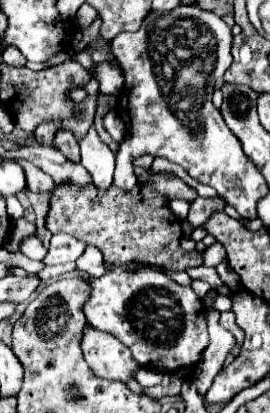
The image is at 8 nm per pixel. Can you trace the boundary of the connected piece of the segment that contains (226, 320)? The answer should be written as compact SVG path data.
M221 313L219 323L221 323L227 331L231 331L231 333L235 335L237 343L243 343L243 331L241 331L241 327L239 327L237 323L233 323L233 315L231 315L231 313Z

